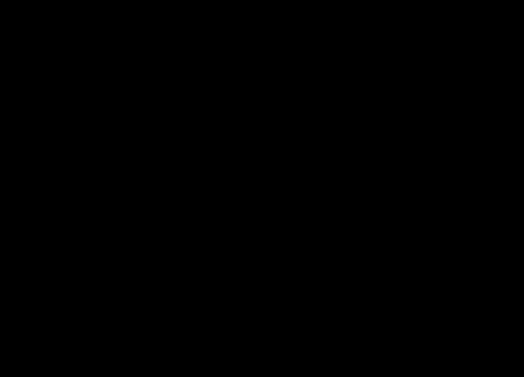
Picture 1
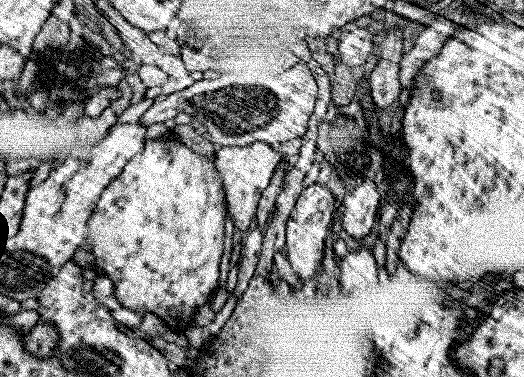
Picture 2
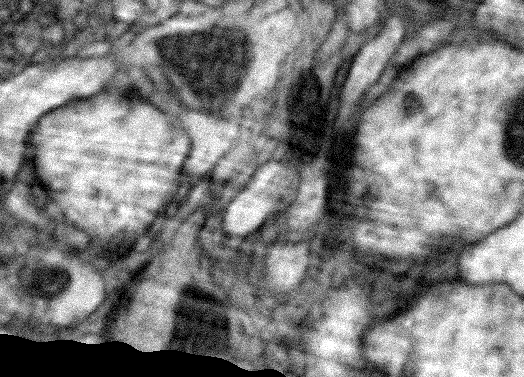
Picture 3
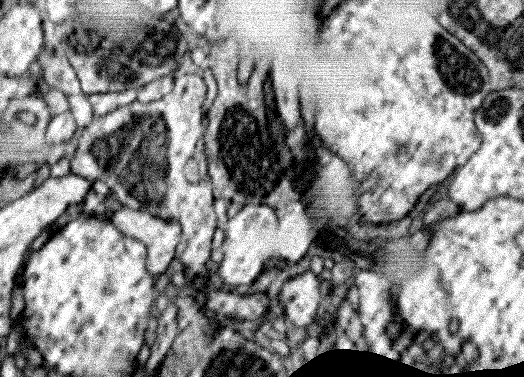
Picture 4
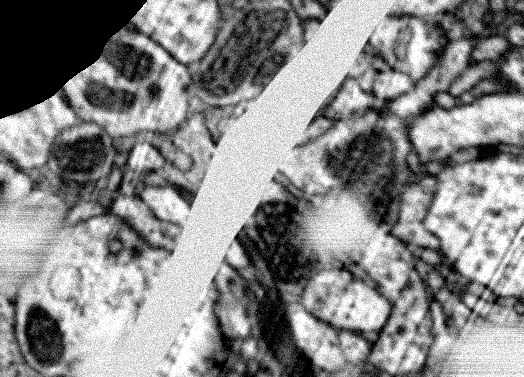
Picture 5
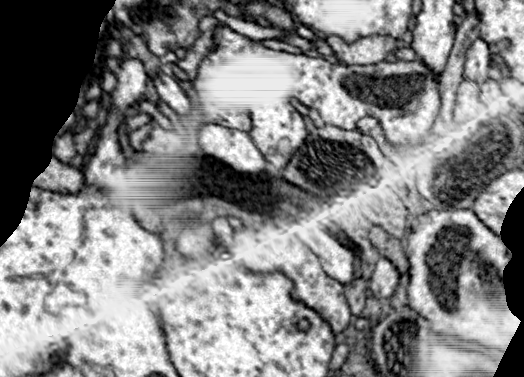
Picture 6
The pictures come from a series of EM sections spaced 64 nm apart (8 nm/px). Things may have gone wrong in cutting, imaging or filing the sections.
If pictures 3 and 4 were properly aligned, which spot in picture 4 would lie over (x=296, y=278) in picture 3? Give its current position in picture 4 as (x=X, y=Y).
(x=314, y=287)

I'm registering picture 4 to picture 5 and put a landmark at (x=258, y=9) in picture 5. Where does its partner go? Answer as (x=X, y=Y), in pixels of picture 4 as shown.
(x=86, y=18)

